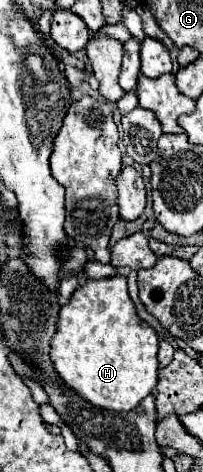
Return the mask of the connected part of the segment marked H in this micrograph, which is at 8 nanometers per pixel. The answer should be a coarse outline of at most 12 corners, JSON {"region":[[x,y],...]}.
{"region":[[127,278],[87,280],[59,310],[63,382],[129,412],[157,386],[159,336]]}

